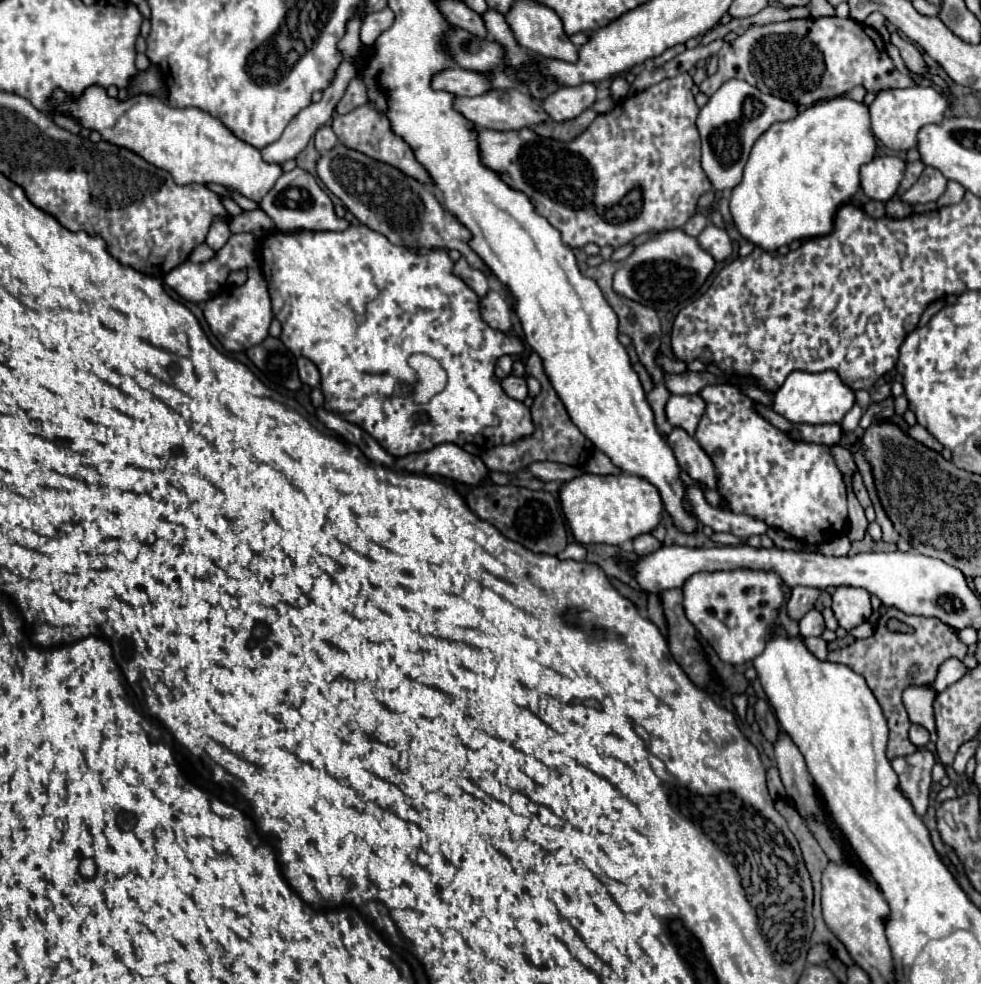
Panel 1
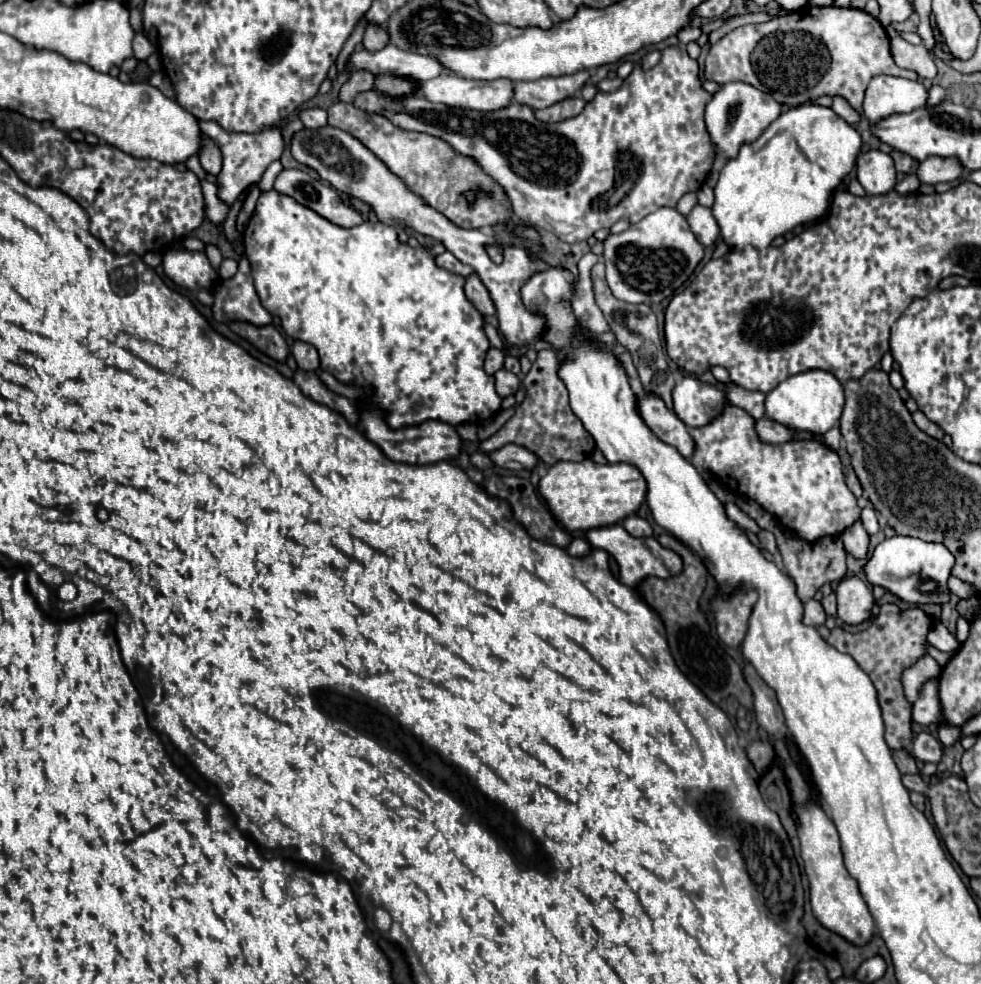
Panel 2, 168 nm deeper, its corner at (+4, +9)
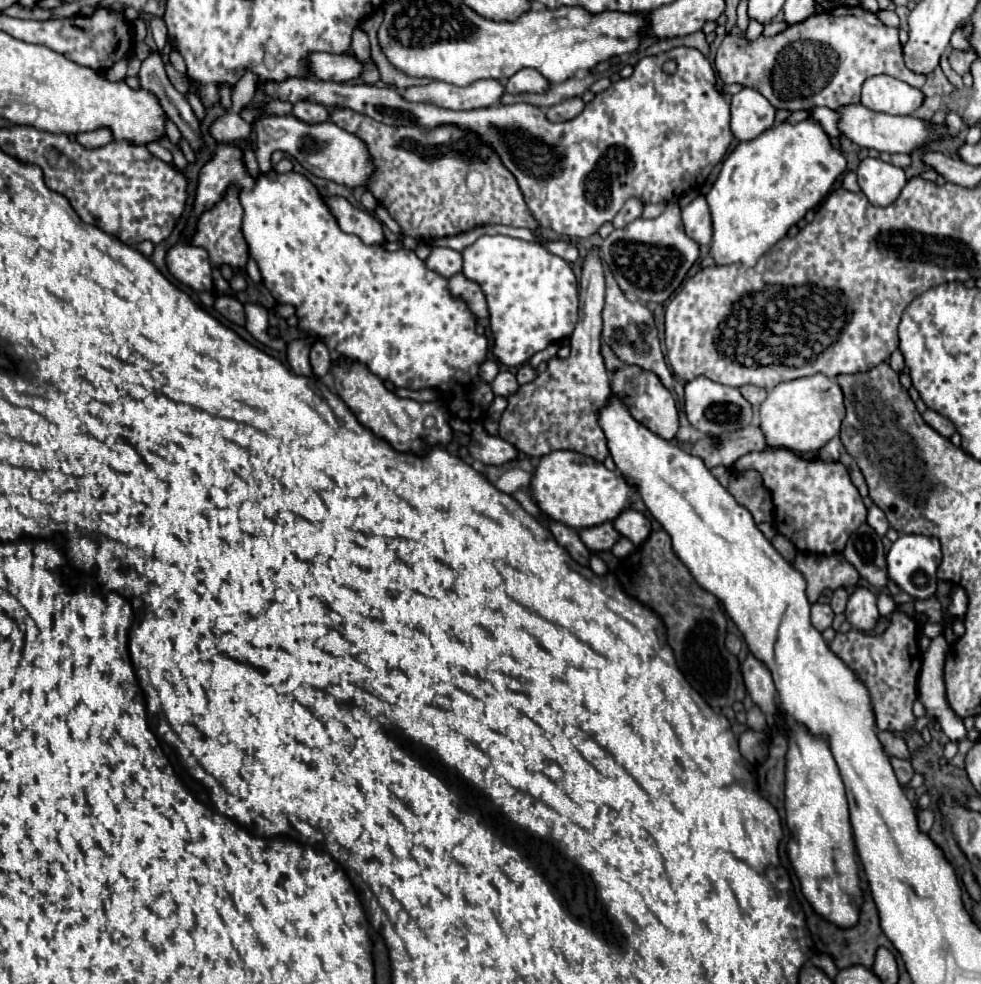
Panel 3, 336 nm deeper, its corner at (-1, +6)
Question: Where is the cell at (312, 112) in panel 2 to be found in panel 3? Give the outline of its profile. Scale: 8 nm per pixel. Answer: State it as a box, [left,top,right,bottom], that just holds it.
[292,101,328,123]

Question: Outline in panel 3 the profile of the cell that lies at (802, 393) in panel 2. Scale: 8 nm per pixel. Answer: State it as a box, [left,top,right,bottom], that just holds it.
[760,375,844,453]

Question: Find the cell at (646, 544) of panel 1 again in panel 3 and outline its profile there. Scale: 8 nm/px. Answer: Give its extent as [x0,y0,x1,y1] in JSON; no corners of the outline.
[614,509,652,547]

